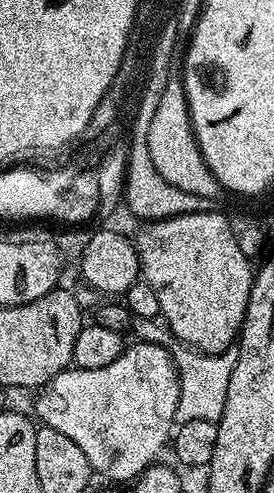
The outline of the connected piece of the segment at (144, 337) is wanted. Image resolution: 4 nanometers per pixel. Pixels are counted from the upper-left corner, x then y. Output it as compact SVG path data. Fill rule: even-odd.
M158 319L135 320L133 324L134 339L145 343L160 344L175 360L176 370L179 372L180 397L177 398L175 414L176 425L193 422L197 418L218 421L225 410L227 397L227 383L229 374L233 374L235 365L235 352L197 352L188 348L169 331Z

